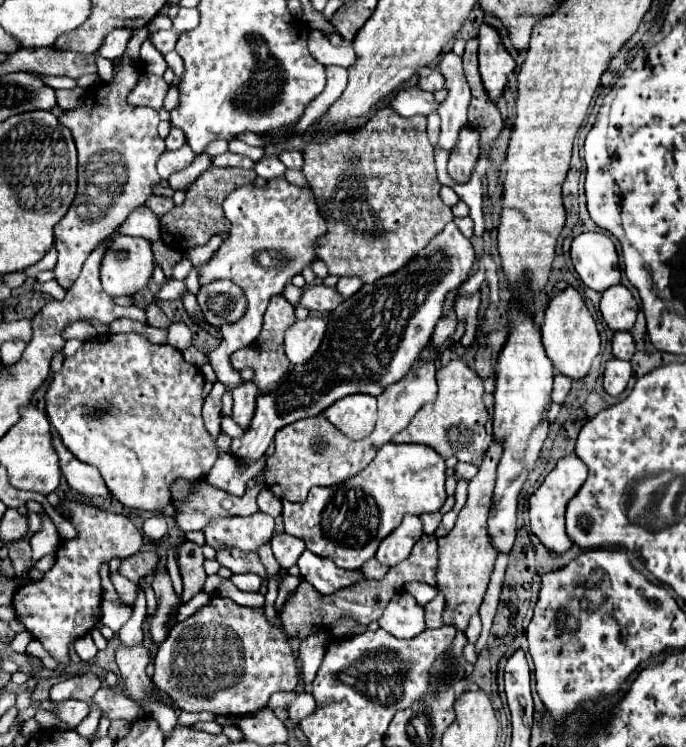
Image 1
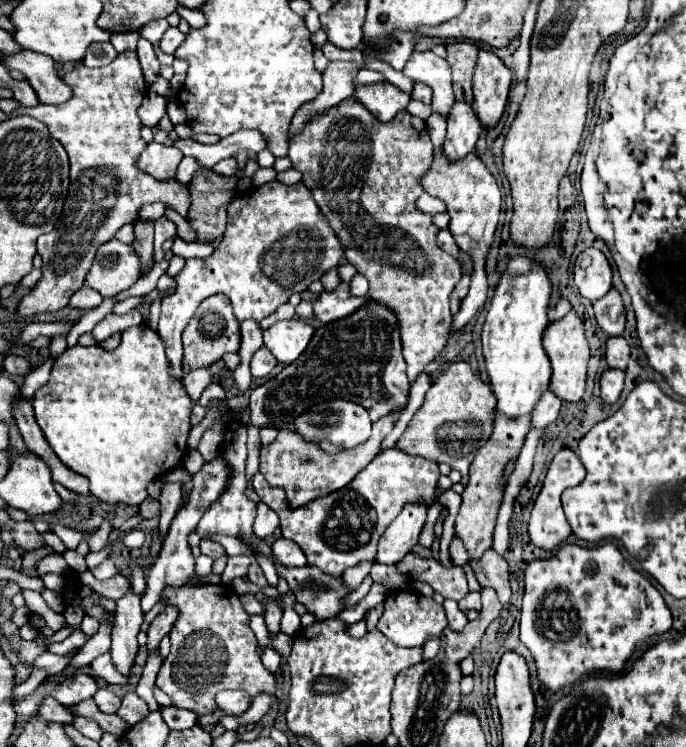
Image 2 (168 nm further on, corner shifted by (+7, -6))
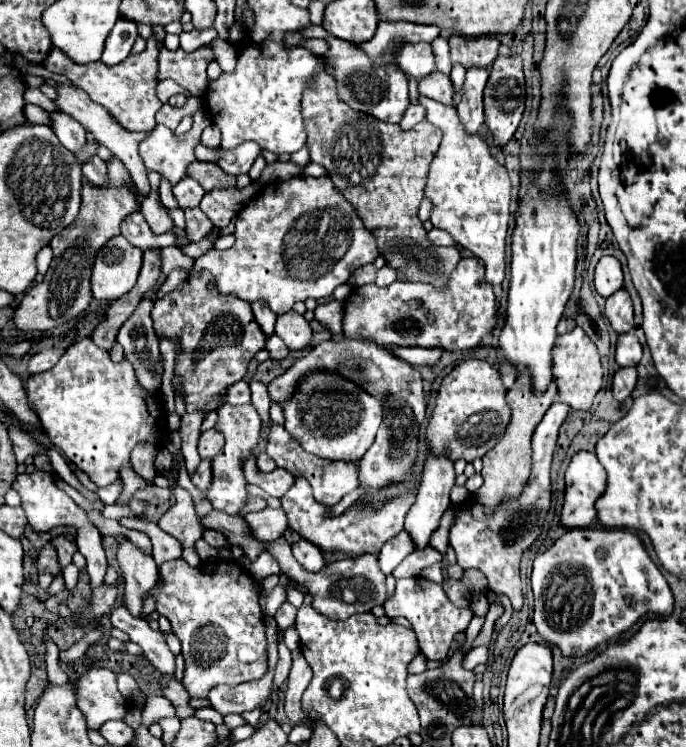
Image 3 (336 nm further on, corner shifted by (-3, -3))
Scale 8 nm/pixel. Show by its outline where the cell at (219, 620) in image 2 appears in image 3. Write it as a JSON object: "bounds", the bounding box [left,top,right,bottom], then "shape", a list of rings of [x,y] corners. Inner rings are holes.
{"bounds":[147,560,267,698],"shape":[[[169,560],[159,566],[159,580],[163,586],[155,586],[147,596],[155,598],[155,610],[171,622],[173,634],[181,640],[185,658],[183,686],[191,698],[207,698],[213,684],[243,684],[259,680],[267,672],[267,634],[265,618],[259,608],[259,590],[253,584],[253,576],[229,560],[219,560],[209,566],[191,568],[185,560]]]}

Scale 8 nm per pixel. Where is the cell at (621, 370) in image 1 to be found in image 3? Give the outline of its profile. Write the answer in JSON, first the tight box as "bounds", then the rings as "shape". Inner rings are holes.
{"bounds":[611,368,637,402],"shape":[[[619,368],[613,376],[613,386],[611,386],[615,400],[623,402],[627,396],[631,396],[635,382],[637,382],[637,370],[635,368]]]}

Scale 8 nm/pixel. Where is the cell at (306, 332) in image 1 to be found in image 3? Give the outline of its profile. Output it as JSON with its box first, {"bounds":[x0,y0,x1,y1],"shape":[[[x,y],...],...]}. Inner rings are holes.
{"bounds":[275,310,313,350],"shape":[[[293,310],[277,316],[275,334],[289,346],[289,350],[303,350],[305,346],[311,344],[313,338],[309,322]]]}

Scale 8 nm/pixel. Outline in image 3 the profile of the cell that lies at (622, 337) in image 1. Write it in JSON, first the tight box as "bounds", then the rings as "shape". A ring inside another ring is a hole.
{"bounds":[615,332,643,368],"shape":[[[627,332],[627,334],[621,334],[619,340],[617,340],[617,354],[615,354],[615,360],[621,368],[625,366],[637,366],[639,360],[641,360],[641,354],[643,354],[643,348],[637,340],[637,336],[633,332]]]}

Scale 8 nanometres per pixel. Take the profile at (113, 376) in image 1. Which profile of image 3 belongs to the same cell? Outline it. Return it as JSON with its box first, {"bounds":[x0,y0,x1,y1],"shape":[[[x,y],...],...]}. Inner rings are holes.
{"bounds":[27,338,167,486],"shape":[[[85,338],[85,340],[81,340],[81,342],[71,344],[69,350],[67,350],[65,356],[57,362],[55,368],[51,368],[51,370],[47,370],[47,372],[31,374],[29,380],[27,380],[27,392],[29,392],[29,394],[27,394],[29,406],[31,406],[33,412],[37,414],[37,420],[39,420],[39,424],[41,424],[41,430],[45,432],[45,436],[49,438],[49,442],[51,442],[77,470],[85,472],[97,486],[109,486],[109,484],[113,484],[115,480],[119,480],[119,466],[129,466],[129,452],[131,452],[139,442],[143,442],[143,440],[147,440],[147,438],[151,438],[151,436],[157,436],[159,440],[163,440],[165,434],[167,434],[167,428],[165,428],[165,412],[163,412],[161,400],[159,400],[157,396],[145,392],[145,390],[139,386],[139,382],[137,382],[137,378],[135,378],[135,372],[133,372],[131,364],[129,364],[127,360],[123,360],[121,364],[111,362],[109,352],[103,352],[101,348],[97,348],[91,338]]]}

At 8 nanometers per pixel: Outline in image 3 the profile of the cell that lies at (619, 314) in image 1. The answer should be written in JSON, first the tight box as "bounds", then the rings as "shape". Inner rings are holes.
{"bounds":[605,288,633,334],"shape":[[[625,288],[617,290],[611,298],[607,298],[605,316],[609,318],[609,322],[617,334],[629,332],[633,328],[633,304],[631,304],[629,292]]]}

